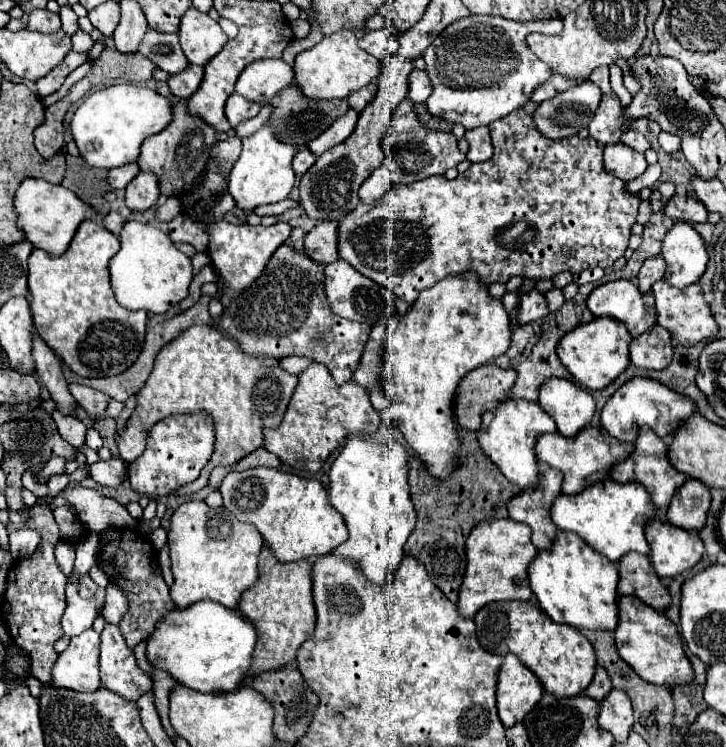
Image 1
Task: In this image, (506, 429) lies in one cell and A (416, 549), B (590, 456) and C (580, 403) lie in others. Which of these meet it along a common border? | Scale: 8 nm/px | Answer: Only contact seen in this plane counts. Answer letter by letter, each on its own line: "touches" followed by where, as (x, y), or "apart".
A: touches (501, 471)
B: touches (535, 445)
C: touches (548, 414)

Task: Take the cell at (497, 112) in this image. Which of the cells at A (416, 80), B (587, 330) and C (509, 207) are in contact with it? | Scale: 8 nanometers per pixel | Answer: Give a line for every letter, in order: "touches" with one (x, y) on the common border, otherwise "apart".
A: touches (430, 85)
B: apart
C: touches (504, 116)

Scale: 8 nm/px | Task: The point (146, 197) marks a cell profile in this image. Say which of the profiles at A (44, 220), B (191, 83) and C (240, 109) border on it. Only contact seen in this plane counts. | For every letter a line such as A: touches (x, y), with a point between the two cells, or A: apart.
A: apart
B: apart
C: apart

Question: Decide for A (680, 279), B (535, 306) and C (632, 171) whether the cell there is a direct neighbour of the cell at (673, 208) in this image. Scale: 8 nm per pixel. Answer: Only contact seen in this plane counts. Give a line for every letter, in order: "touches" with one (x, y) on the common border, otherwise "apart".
A: touches (685, 220)
B: apart
C: apart

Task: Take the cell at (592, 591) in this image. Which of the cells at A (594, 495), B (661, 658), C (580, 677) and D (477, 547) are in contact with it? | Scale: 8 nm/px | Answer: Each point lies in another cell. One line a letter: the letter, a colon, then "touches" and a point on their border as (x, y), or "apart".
A: touches (589, 544)
B: touches (617, 613)
C: touches (554, 620)
D: touches (527, 577)

